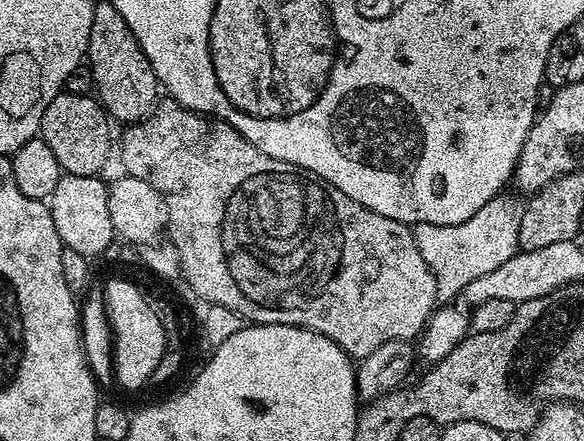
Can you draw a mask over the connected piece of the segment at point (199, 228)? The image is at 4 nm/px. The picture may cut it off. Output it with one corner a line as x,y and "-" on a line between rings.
173,101
167,102
166,107
166,139
126,139
122,143
122,163
127,172
136,177
140,177
144,181
148,181
148,185
152,185
152,189
156,189
162,195
166,205
166,222
168,224
168,235
170,231
169,242
174,245
176,253
179,254
180,265
182,266
181,278
186,279
186,283
199,295
200,298
206,299
207,304
219,303
227,306
228,309
234,310
243,316
246,321
251,324
255,323
275,323
276,325
292,325
293,327
303,327
309,331
320,333
324,337
328,337
336,345
340,345
340,349
344,349
347,355
355,360
362,360
374,349
384,345
385,342
393,339
405,339
414,341
422,334
422,328
425,327
427,321
436,310
438,299
436,297
436,281
434,275
430,271
428,265
425,264
424,258
421,257
419,249
416,247
413,230
407,224
400,221
392,221
392,217
380,217
380,213
372,213
372,209
368,209
364,205
360,205
356,201
352,201
352,197
340,193
340,189
336,189
332,185
328,185
323,181
305,171
300,170
296,165
292,165
288,161
276,161
276,157
268,157
268,153
260,153
260,149
256,149
256,145
252,145
252,141
248,141
231,123
225,119
211,117
208,115
200,115
196,111
190,111
187,107
182,107

